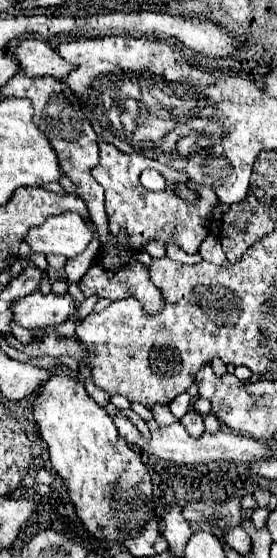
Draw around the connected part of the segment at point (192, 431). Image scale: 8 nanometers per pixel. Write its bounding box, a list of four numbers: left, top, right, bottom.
[180,410,204,438]

